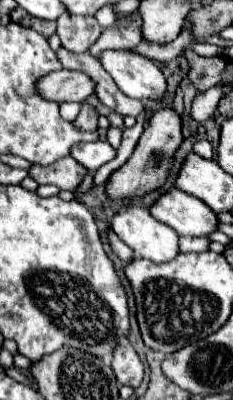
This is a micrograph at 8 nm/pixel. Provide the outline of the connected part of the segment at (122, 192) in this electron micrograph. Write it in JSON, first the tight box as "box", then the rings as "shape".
{"box":[106,108,184,200],"shape":[[[160,108],[156,110],[150,120],[146,130],[142,132],[132,156],[128,158],[128,162],[124,166],[120,166],[108,180],[106,184],[106,192],[110,198],[116,200],[124,200],[124,198],[134,198],[134,196],[144,196],[150,190],[160,188],[166,182],[168,170],[172,166],[172,156],[178,150],[178,146],[182,144],[184,136],[182,136],[182,120],[180,116],[172,110],[172,108]]]}

